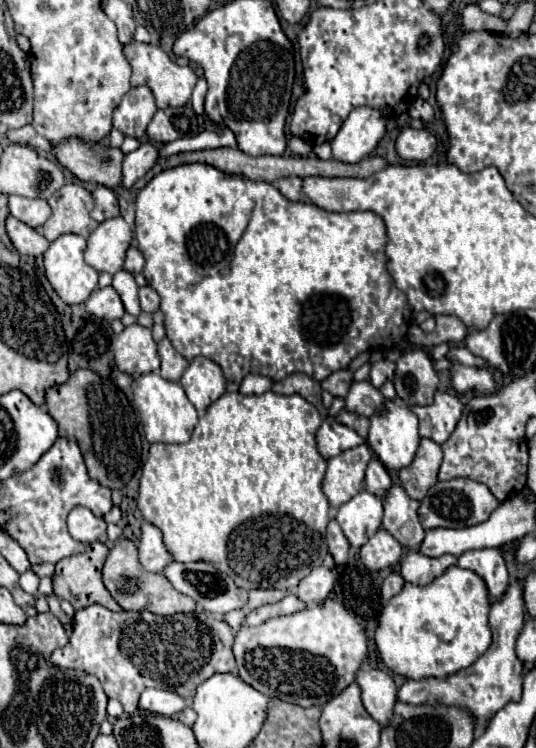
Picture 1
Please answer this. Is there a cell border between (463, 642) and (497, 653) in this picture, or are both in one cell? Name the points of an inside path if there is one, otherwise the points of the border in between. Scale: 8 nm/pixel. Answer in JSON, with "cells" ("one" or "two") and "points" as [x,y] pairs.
{"cells":"two","points":[[423,679],[431,677],[444,679],[454,675],[456,672],[471,666],[488,650],[493,640],[492,629],[489,625],[489,611],[492,600]]}

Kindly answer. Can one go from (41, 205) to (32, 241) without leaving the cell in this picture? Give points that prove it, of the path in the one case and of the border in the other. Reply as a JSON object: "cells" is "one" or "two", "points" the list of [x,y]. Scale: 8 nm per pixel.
{"cells":"two","points":[[9,214],[12,214],[12,216],[15,216],[18,220],[21,220],[22,222],[24,222],[24,224],[30,226],[30,228],[40,230]]}

